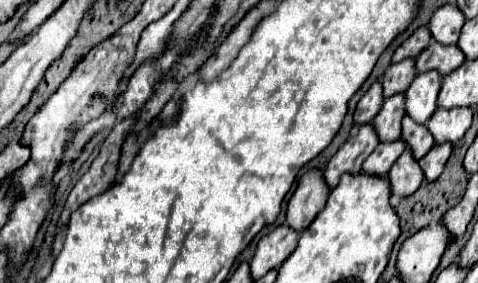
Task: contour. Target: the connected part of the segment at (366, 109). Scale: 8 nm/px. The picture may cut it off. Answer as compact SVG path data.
M377 81L369 87L369 91L357 103L357 109L355 109L355 115L353 115L355 125L359 127L359 125L365 125L365 123L371 123L373 117L379 113L381 105L383 105L383 89L381 89L381 83Z

